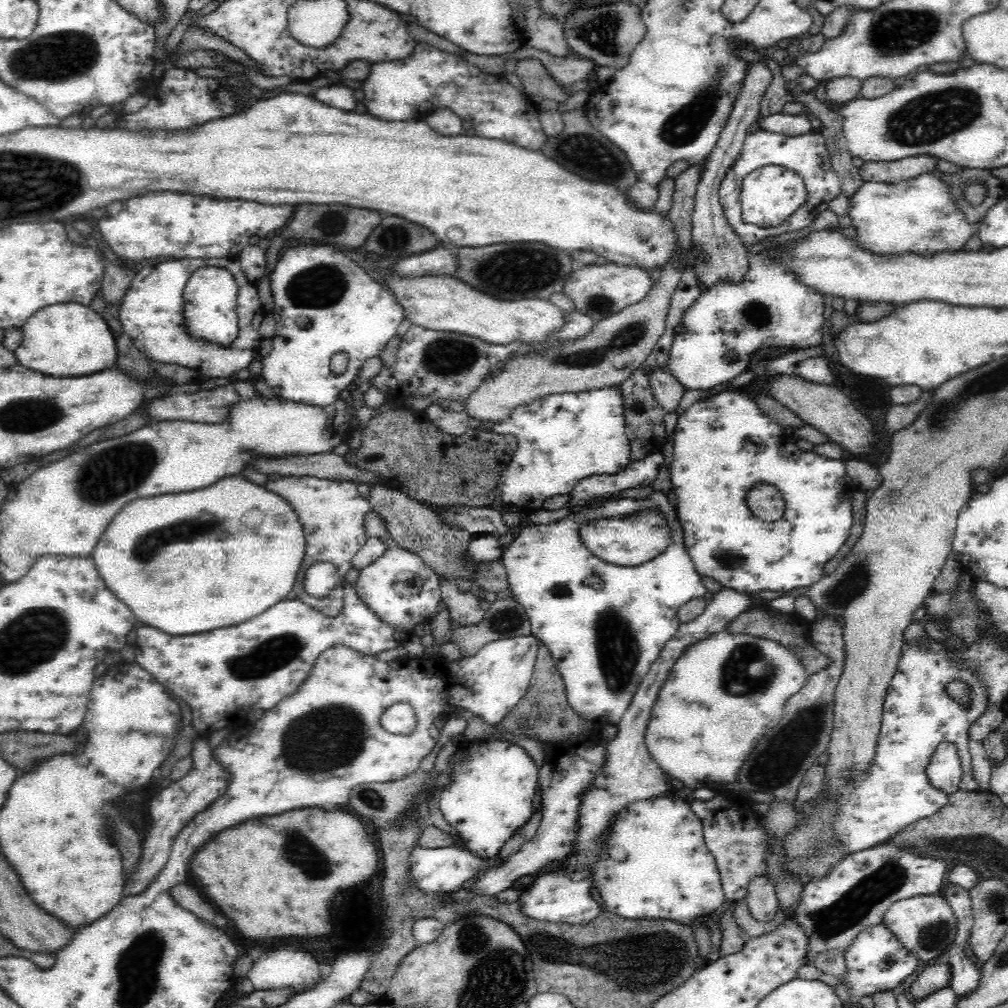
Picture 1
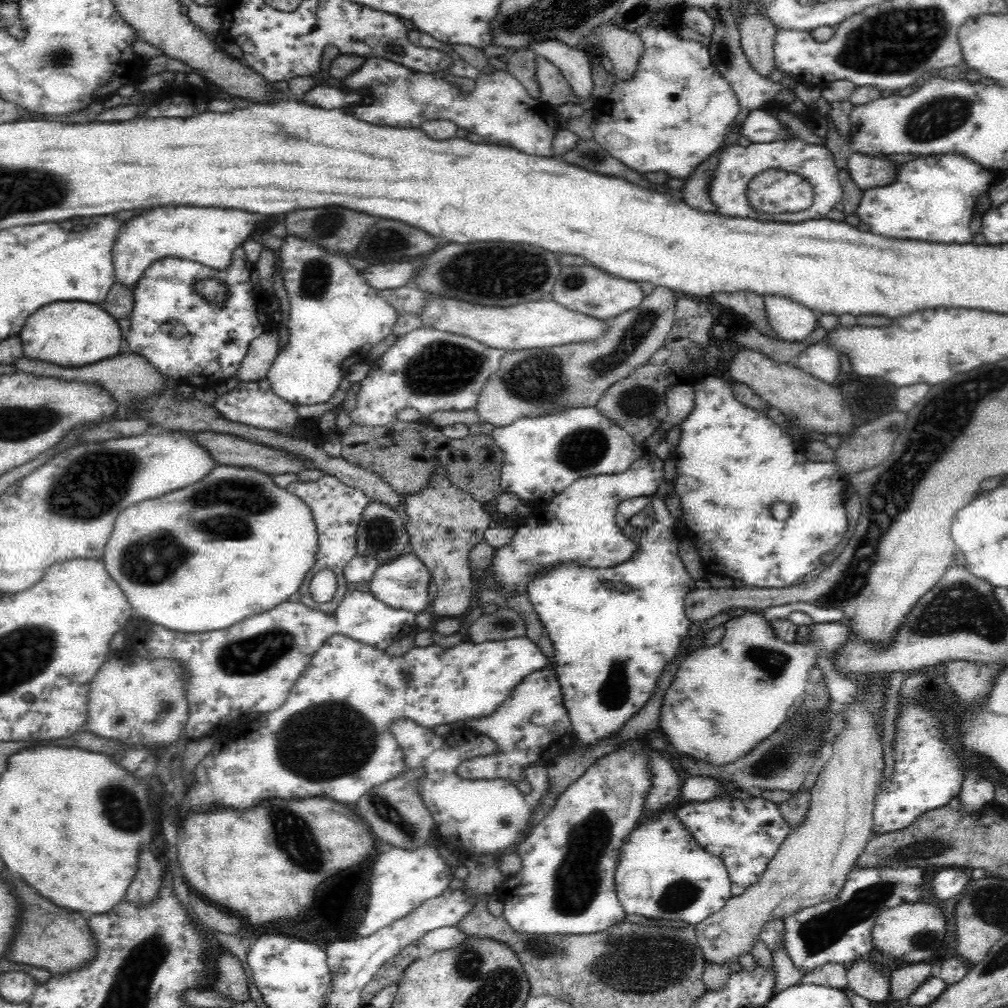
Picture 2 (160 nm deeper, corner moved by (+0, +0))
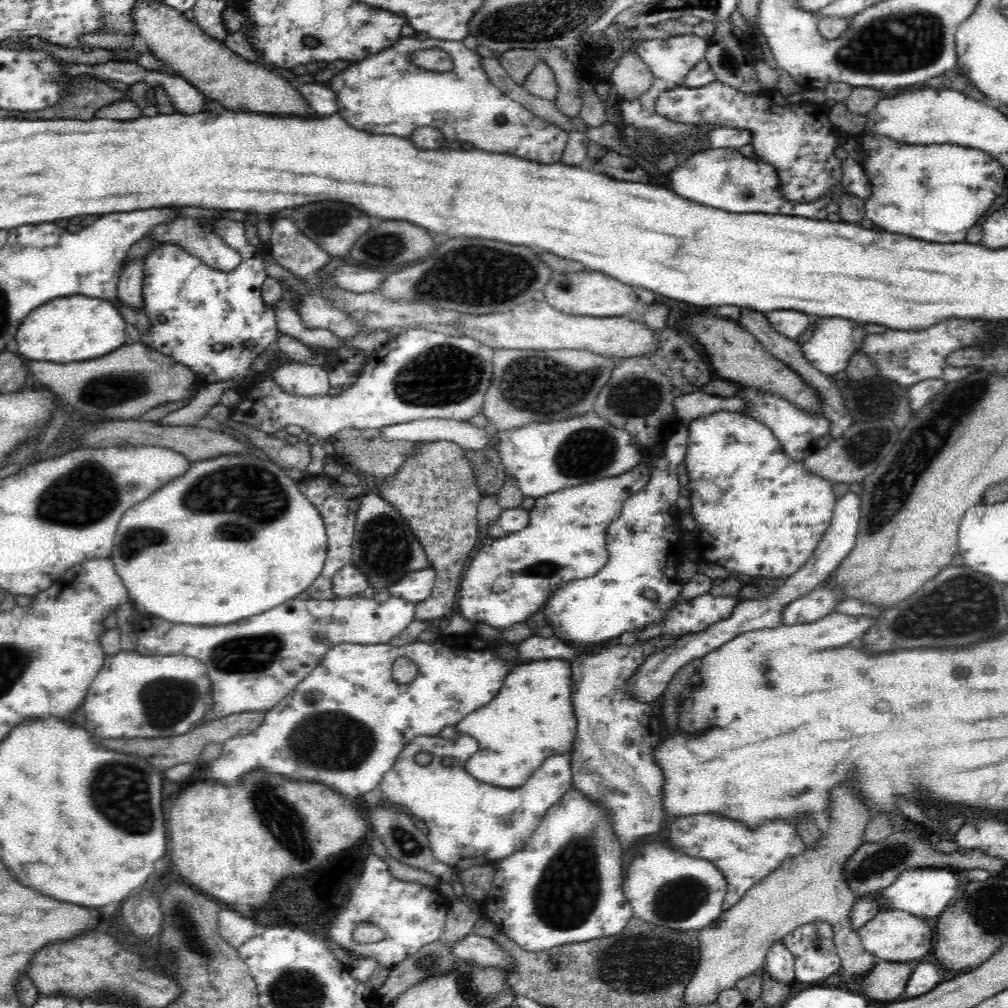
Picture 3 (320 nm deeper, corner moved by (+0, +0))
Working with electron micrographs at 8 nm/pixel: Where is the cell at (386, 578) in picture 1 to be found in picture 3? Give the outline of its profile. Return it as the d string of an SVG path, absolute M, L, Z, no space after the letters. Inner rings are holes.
M426 567L414 572L409 572L389 585L391 596L398 599L409 600L410 603L419 603L426 600L436 580L436 571Z

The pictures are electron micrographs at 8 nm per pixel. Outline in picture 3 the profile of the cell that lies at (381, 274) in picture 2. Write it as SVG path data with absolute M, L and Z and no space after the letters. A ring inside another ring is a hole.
M342 265L336 267L336 287L356 294L372 292L384 282L386 274L376 270L364 270L365 267Z

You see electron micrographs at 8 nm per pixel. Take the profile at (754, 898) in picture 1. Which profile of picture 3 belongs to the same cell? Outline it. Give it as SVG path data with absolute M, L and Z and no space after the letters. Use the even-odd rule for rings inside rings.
M777 941L769 948L764 969L772 980L785 984L789 988L800 983L796 980L794 955L784 947L781 941Z

